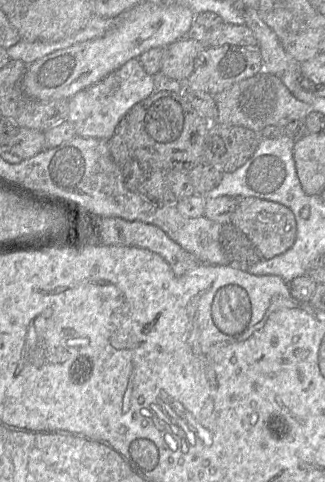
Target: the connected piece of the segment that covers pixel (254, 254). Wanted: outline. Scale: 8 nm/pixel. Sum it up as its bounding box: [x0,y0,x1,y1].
[219,197,297,268]

